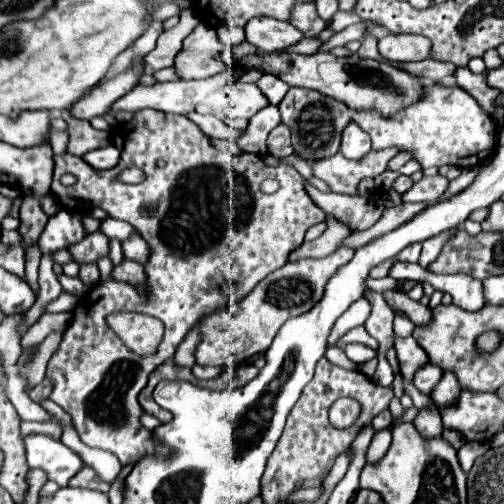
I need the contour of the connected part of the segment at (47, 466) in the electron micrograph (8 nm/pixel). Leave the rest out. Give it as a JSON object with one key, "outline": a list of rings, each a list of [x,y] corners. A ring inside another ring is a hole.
{"outline":[[[32,434],[24,438],[24,442],[26,450],[32,450],[32,466],[44,470],[48,478],[60,486],[68,486],[68,480],[84,466],[80,454],[68,448],[62,440],[46,434]]]}

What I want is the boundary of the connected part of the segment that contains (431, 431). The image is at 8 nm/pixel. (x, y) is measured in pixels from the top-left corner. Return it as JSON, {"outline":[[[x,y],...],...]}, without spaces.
{"outline":[[[420,410],[418,418],[414,420],[414,426],[424,440],[432,440],[442,434],[442,420],[436,410]]]}

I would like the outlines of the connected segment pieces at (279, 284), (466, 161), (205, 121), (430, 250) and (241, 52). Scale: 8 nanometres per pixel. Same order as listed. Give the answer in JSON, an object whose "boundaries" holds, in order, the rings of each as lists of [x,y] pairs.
{"boundaries":[[[[338,248],[332,256],[326,258],[302,258],[296,262],[288,262],[286,266],[270,272],[264,280],[260,280],[248,296],[244,296],[238,304],[230,304],[222,312],[214,312],[200,322],[200,342],[194,350],[196,364],[202,366],[238,366],[246,358],[254,354],[264,354],[276,332],[288,318],[300,316],[308,312],[322,296],[324,284],[332,272],[352,260],[352,248]]],[[[440,84],[426,86],[422,102],[398,112],[396,116],[384,118],[372,112],[354,112],[352,116],[362,130],[372,138],[372,148],[382,150],[388,146],[398,146],[400,150],[410,150],[422,168],[454,164],[458,168],[476,168],[496,148],[496,124],[482,110],[482,106],[462,88],[446,88]]],[[[190,112],[190,114],[186,114],[186,118],[190,118],[210,138],[224,138],[224,140],[234,142],[244,132],[244,130],[232,130],[232,128],[228,128],[218,116],[202,116],[198,112]]],[[[450,228],[450,230],[444,230],[444,232],[440,232],[440,234],[424,240],[424,242],[422,242],[422,256],[420,256],[418,264],[420,264],[422,268],[426,268],[432,260],[438,258],[438,254],[440,254],[442,248],[444,248],[444,244],[446,244],[448,240],[452,240],[454,236],[456,236],[456,228]]],[[[198,24],[190,36],[186,36],[182,50],[176,56],[176,70],[180,72],[180,78],[184,80],[196,80],[196,78],[210,78],[230,68],[228,54],[234,60],[242,60],[244,56],[256,54],[258,48],[250,44],[248,40],[240,42],[234,48],[228,48],[212,26]]]]}

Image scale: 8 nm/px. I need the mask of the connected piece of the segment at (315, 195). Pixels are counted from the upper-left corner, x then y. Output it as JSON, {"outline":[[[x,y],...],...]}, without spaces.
{"outline":[[[306,182],[306,190],[310,198],[328,214],[336,212],[350,230],[360,232],[370,228],[378,222],[384,212],[384,202],[378,194],[372,196],[350,196],[350,194],[336,194],[336,192],[320,192],[318,188]]]}

